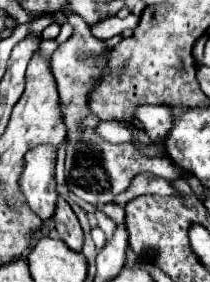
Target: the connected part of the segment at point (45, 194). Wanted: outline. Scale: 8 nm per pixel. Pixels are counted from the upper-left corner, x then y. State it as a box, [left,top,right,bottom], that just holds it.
[20,144,58,220]

